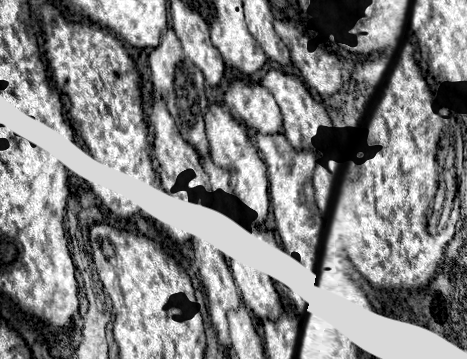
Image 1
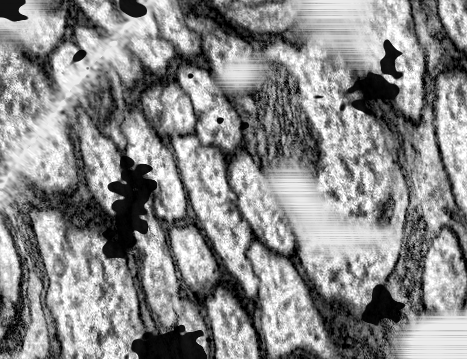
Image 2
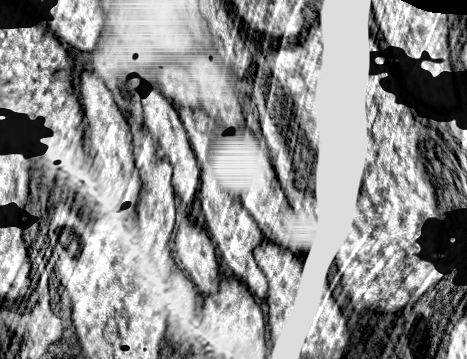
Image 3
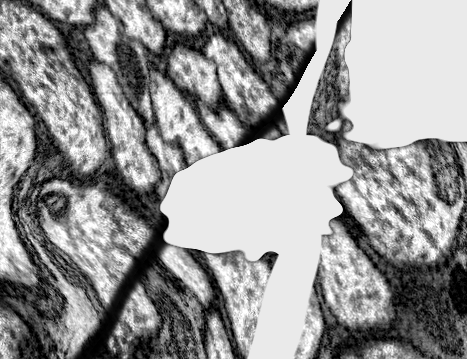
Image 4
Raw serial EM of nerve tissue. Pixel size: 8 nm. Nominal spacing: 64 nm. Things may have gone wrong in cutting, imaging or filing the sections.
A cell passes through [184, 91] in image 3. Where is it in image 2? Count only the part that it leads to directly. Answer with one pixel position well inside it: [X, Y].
[170, 111]

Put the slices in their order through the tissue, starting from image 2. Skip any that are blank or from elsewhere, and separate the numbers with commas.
2, 1, 4, 3

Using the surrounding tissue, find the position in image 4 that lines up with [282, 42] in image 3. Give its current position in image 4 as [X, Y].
[306, 15]

